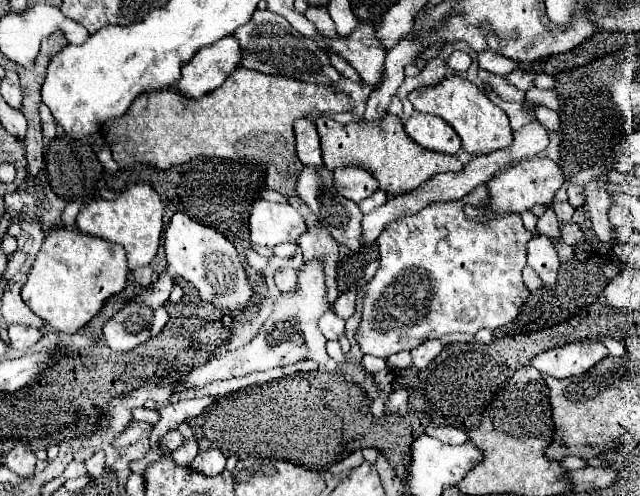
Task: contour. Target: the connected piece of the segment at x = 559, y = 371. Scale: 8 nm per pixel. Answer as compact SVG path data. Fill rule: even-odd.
M576 341L536 355L532 359L532 365L542 375L564 379L564 377L586 373L604 357L608 357L608 353L602 341Z

